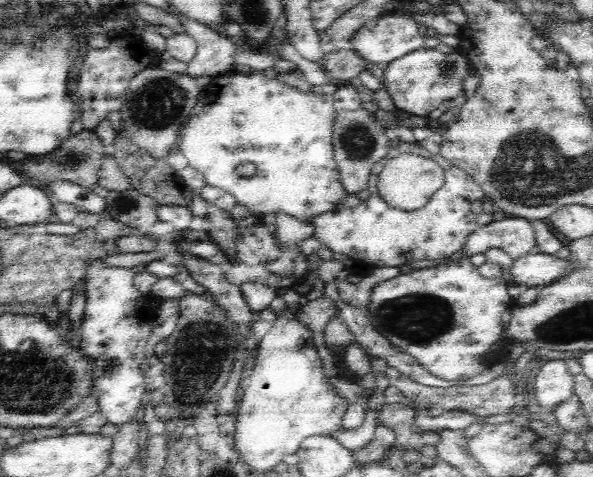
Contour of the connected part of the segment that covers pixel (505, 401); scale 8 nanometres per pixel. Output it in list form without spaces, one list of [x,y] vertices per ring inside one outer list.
[[[401,375],[391,382],[405,396],[406,403],[415,411],[428,410],[431,415],[441,416],[447,411],[463,411],[476,417],[487,417],[492,414],[507,415],[518,408],[516,389],[506,376],[498,376],[488,383],[474,386],[450,385],[449,387],[426,387],[409,376]]]

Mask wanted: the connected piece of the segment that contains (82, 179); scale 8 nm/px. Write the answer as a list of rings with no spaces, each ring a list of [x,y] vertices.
[[[84,129],[77,135],[68,137],[62,146],[52,154],[38,157],[33,161],[26,160],[22,170],[24,170],[24,174],[28,174],[30,179],[40,182],[41,185],[44,185],[45,181],[50,178],[59,178],[60,181],[70,180],[81,187],[92,190],[97,186],[102,158],[106,154],[107,149],[98,139],[98,135],[94,131]]]

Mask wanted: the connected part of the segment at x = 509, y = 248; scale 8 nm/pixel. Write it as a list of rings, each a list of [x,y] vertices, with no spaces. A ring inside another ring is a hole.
[[[497,215],[492,222],[479,226],[462,244],[463,257],[469,259],[488,249],[504,250],[512,259],[535,250],[534,231],[529,220]]]

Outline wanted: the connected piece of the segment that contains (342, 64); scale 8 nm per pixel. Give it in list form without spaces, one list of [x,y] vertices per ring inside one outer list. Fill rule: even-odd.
[[[353,48],[341,49],[326,54],[323,69],[334,82],[349,83],[351,78],[368,70],[368,64],[369,60],[362,58]]]

